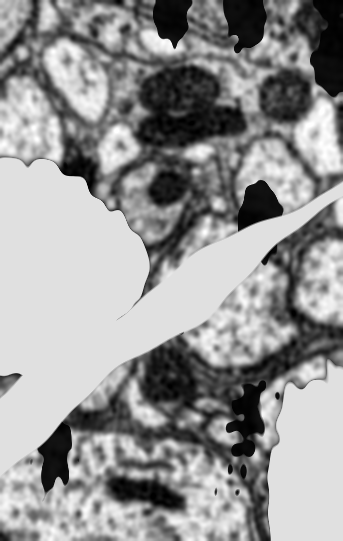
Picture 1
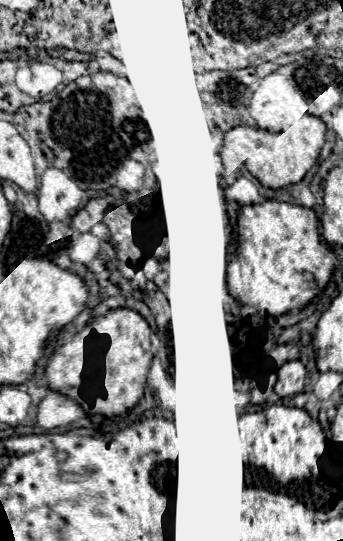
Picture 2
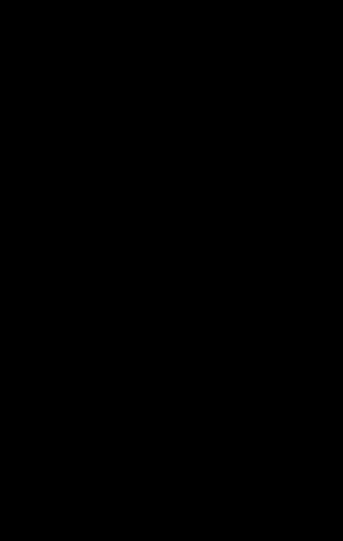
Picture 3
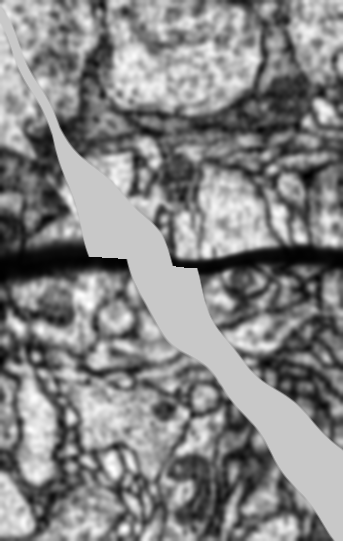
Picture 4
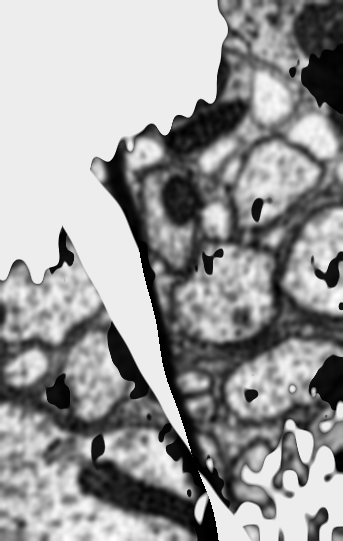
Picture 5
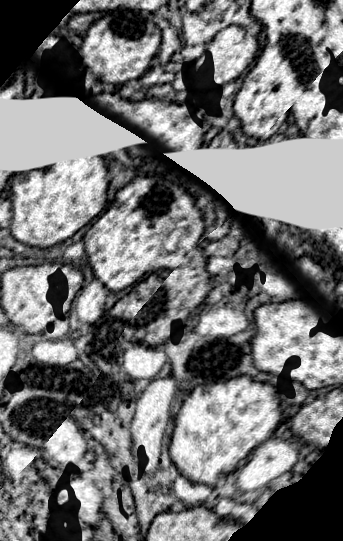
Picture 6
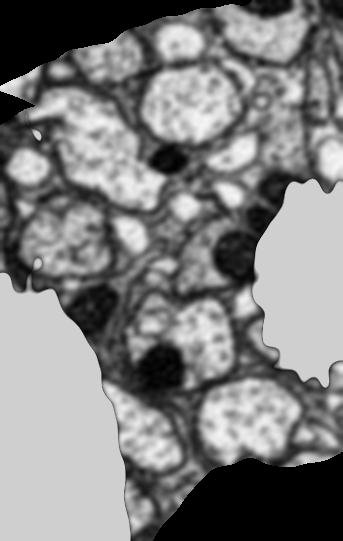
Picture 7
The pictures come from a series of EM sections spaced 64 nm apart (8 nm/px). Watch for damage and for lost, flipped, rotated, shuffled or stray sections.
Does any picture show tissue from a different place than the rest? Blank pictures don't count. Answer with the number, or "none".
4

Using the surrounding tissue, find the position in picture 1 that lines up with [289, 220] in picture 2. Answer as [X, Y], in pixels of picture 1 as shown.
[262, 279]

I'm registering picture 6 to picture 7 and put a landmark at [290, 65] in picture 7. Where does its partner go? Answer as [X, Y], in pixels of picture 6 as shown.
[154, 515]

